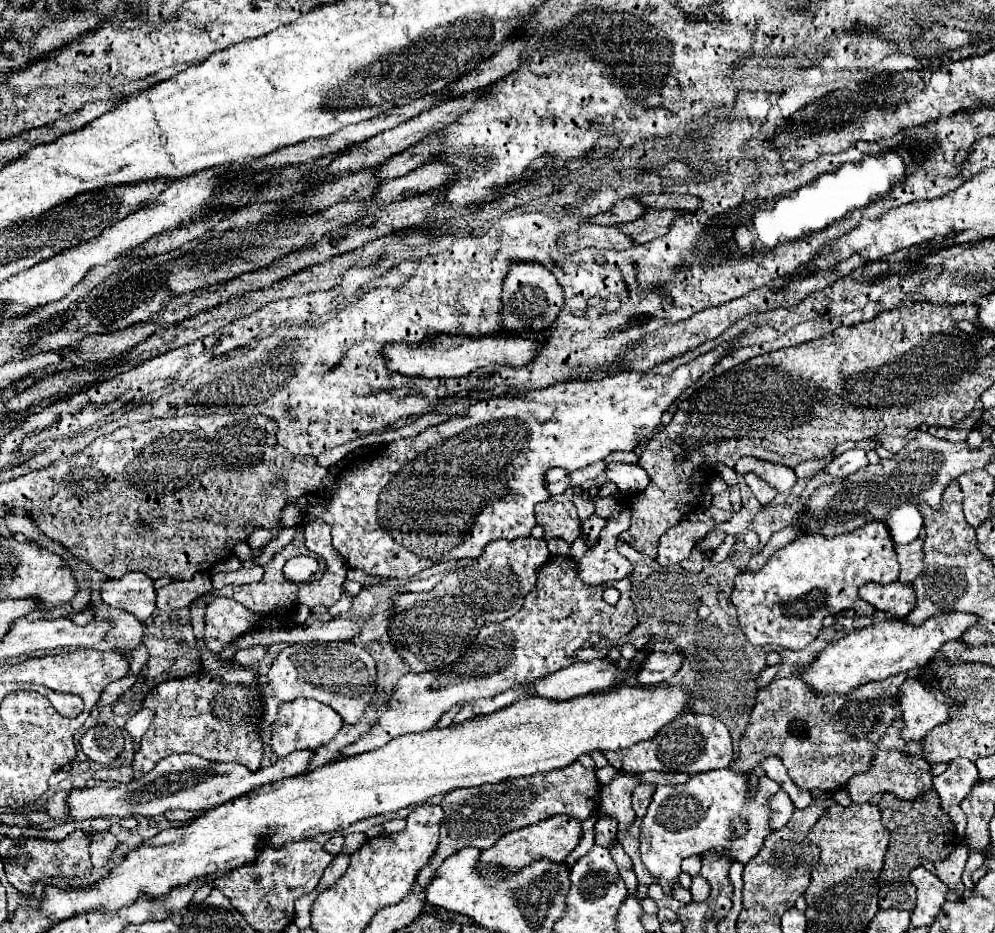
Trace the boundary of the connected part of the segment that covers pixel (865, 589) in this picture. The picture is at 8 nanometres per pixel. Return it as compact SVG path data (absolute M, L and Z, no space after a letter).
M900 582L894 584L866 584L860 588L860 598L874 606L874 610L886 612L892 618L904 618L914 608L914 590Z

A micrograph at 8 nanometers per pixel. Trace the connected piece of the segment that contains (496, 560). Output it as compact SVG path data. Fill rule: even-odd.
M560 502L538 504L536 520L545 530L544 540L536 540L532 536L496 540L484 548L474 566L448 574L434 590L408 592L396 598L394 616L390 618L390 636L412 672L426 672L426 668L444 668L446 664L452 664L484 624L502 622L514 616L522 608L526 594L534 590L536 566L542 566L550 558L546 540L551 537L573 543L580 534L580 526L570 518L568 510Z

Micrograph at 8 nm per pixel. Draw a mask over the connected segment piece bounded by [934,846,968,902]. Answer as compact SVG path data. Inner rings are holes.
M956 846L956 850L954 850L946 860L934 864L936 876L948 886L946 900L954 900L954 902L956 902L956 900L962 898L964 884L962 884L960 876L962 876L962 872L964 872L966 860L968 860L968 850L966 850L966 846Z

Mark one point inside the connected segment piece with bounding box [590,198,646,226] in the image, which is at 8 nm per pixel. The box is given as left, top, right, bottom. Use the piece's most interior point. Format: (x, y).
(627, 210)

